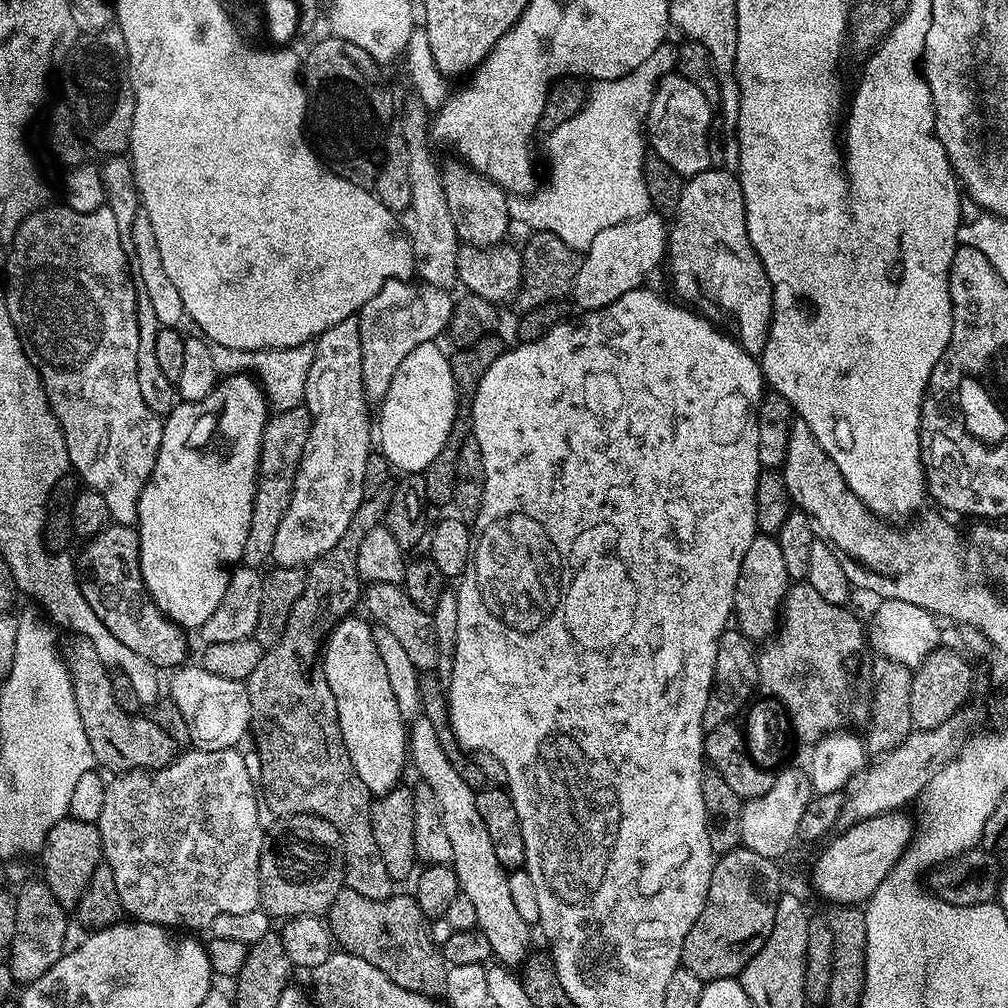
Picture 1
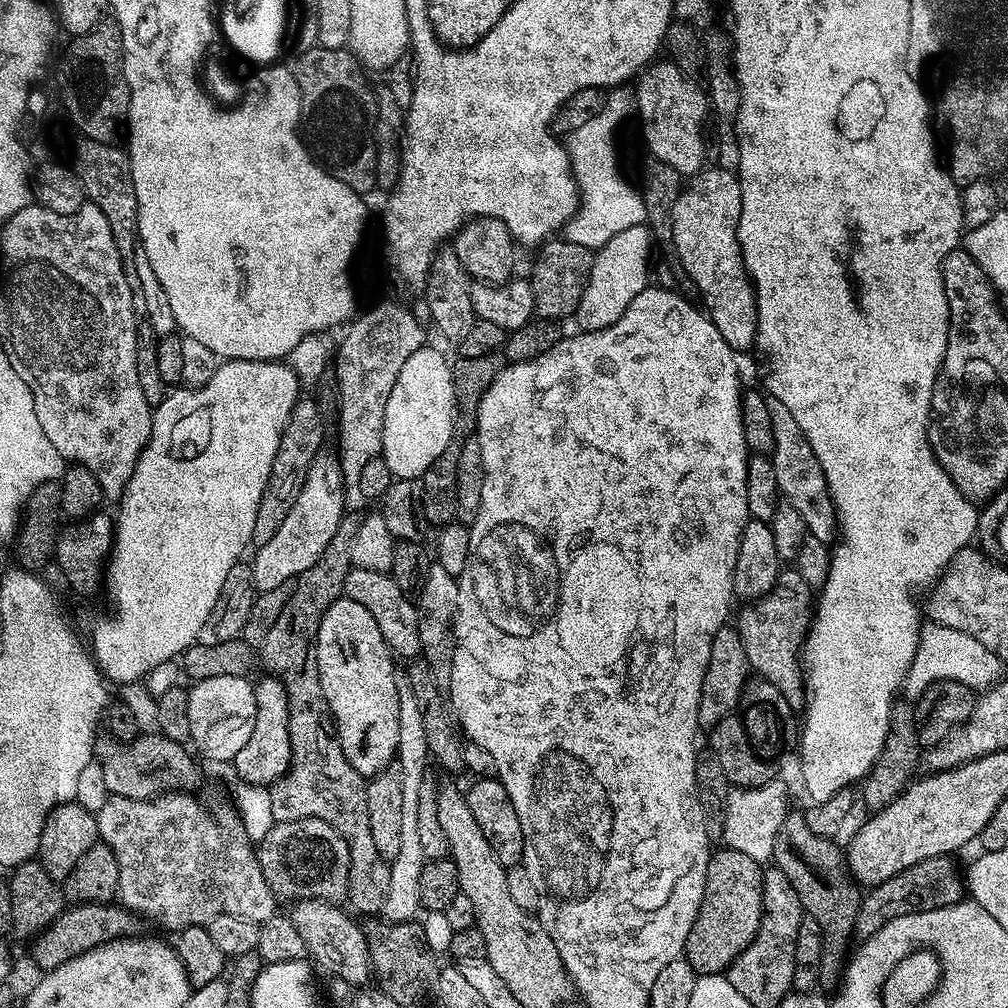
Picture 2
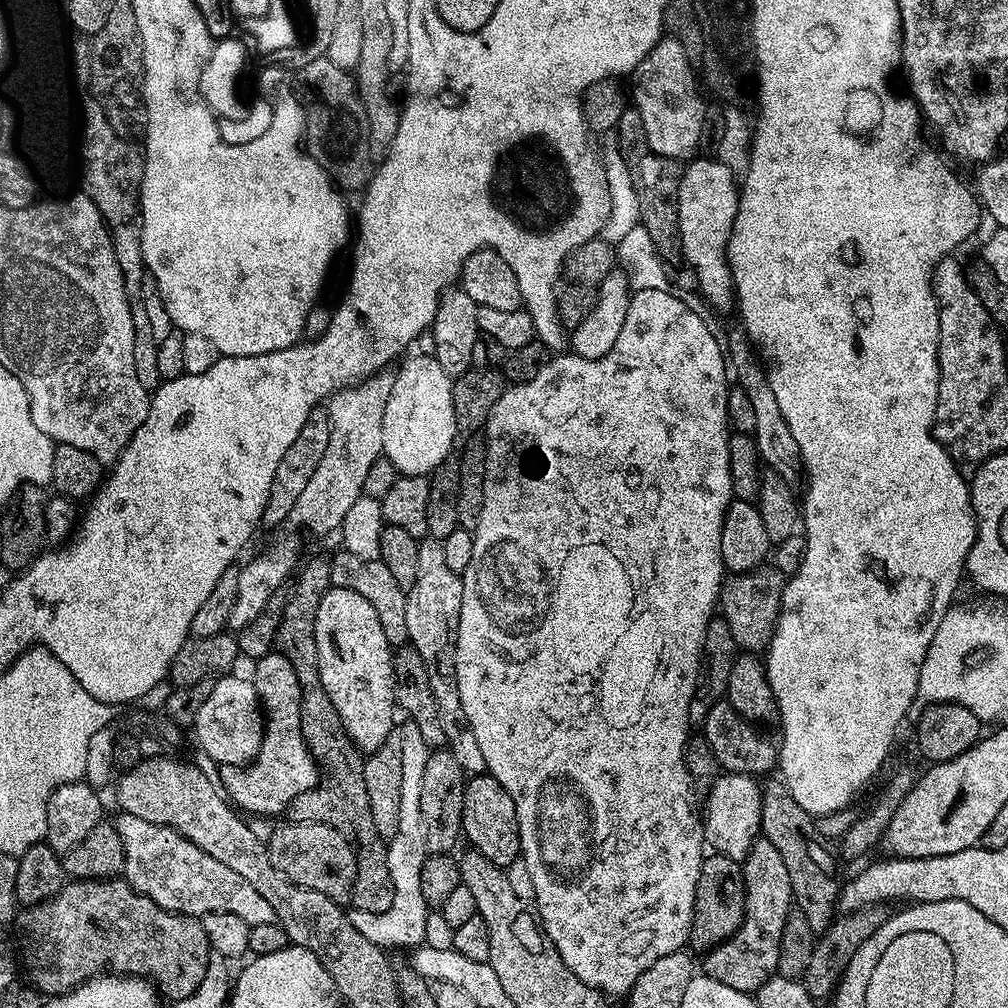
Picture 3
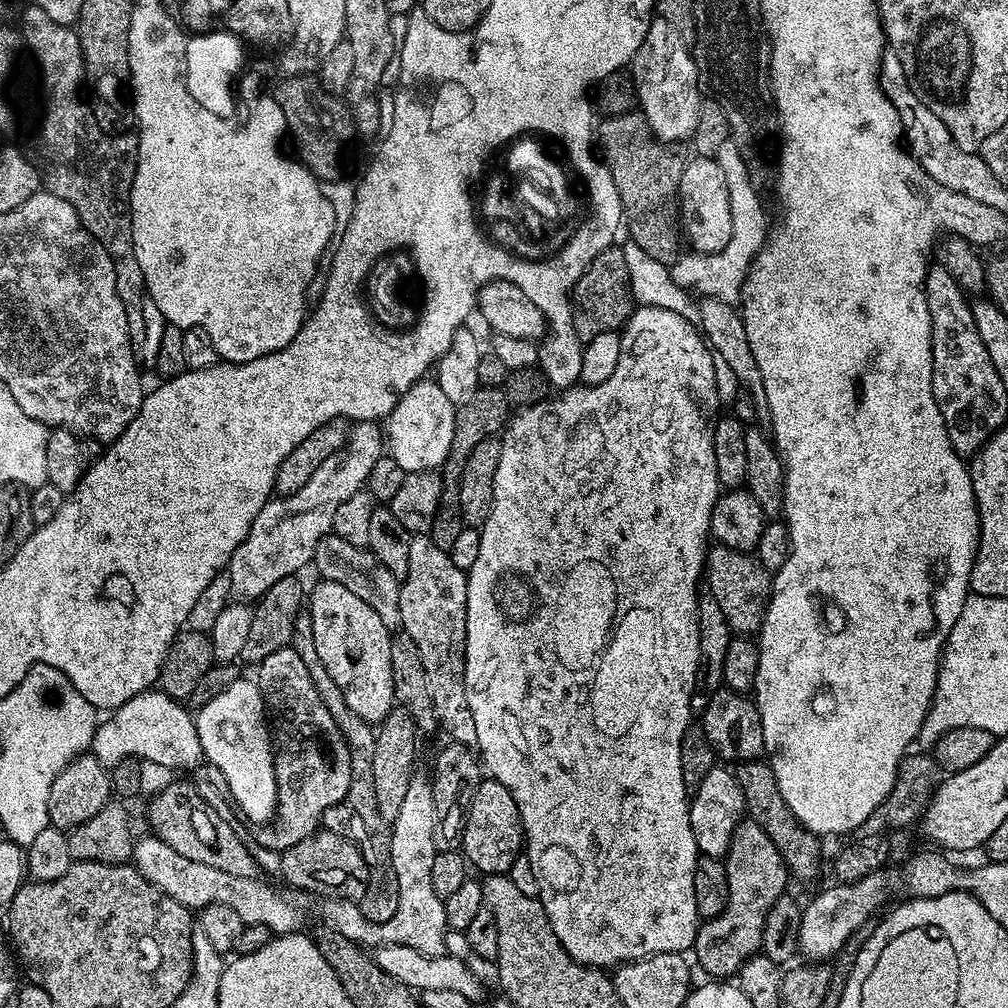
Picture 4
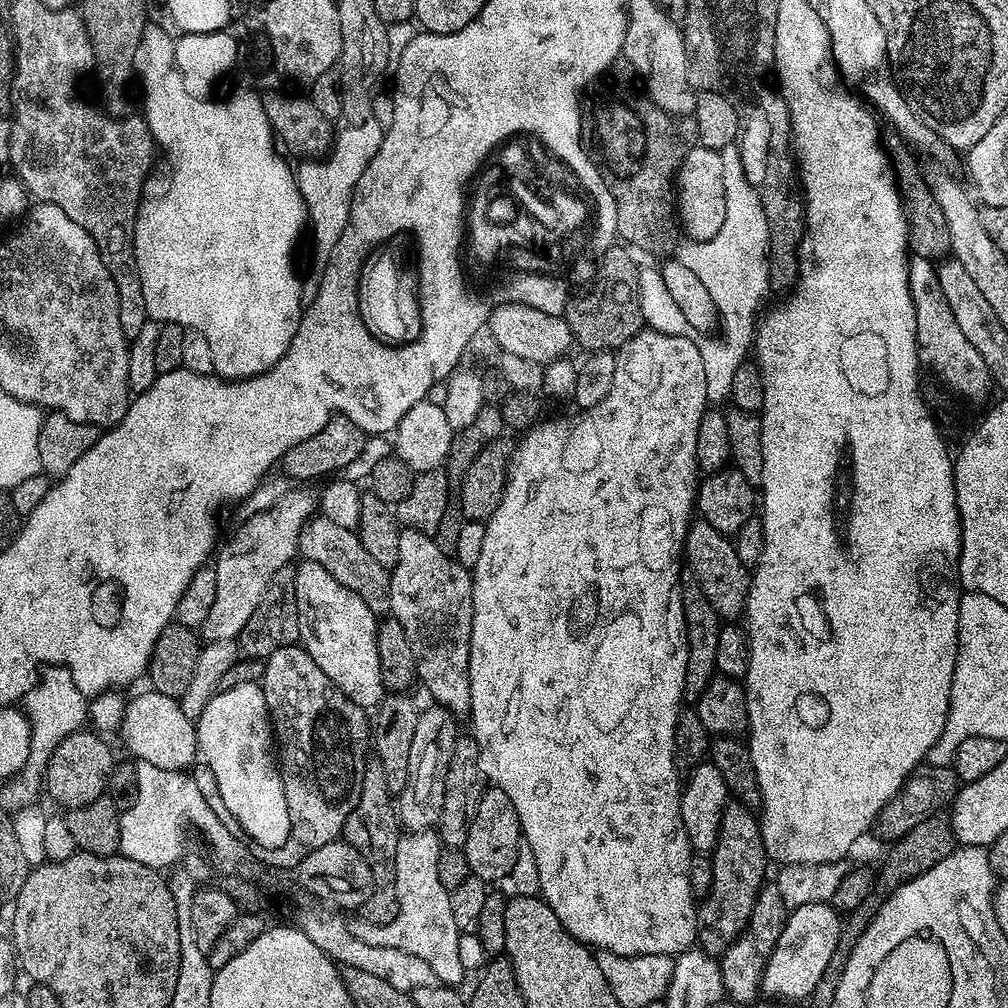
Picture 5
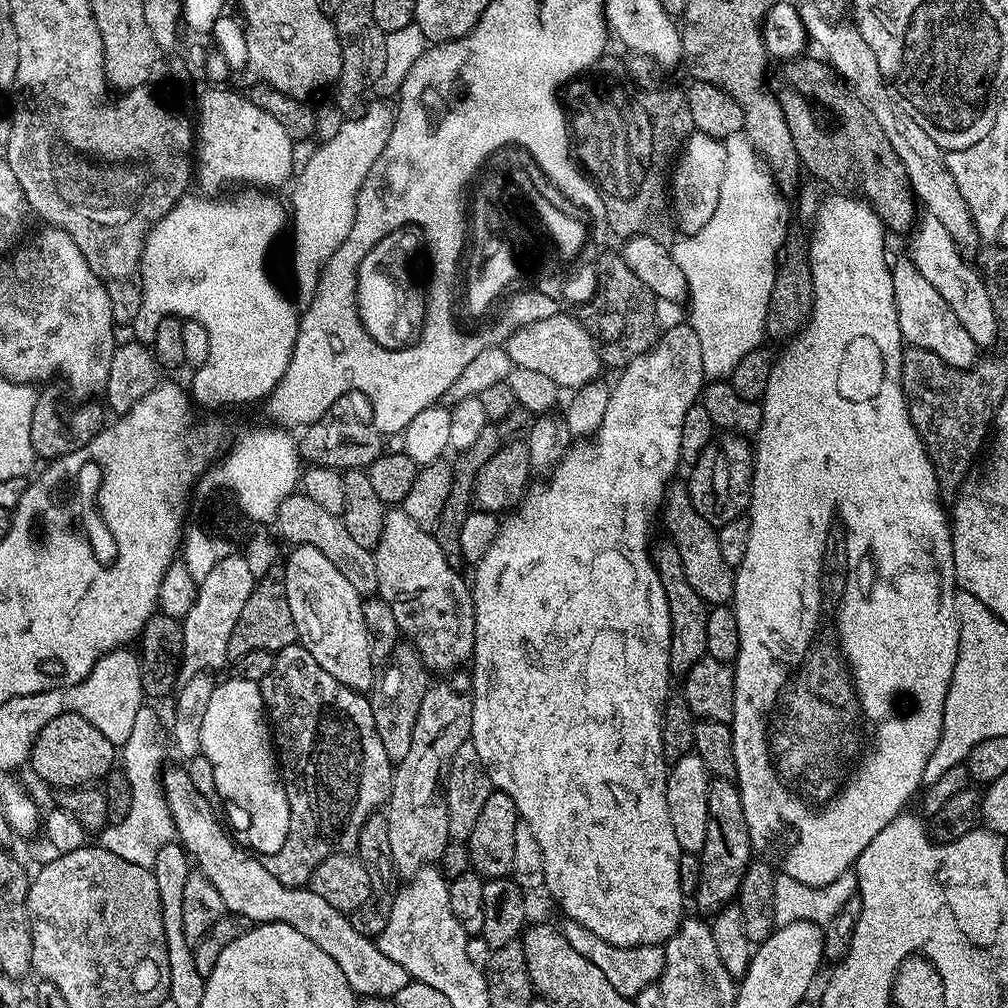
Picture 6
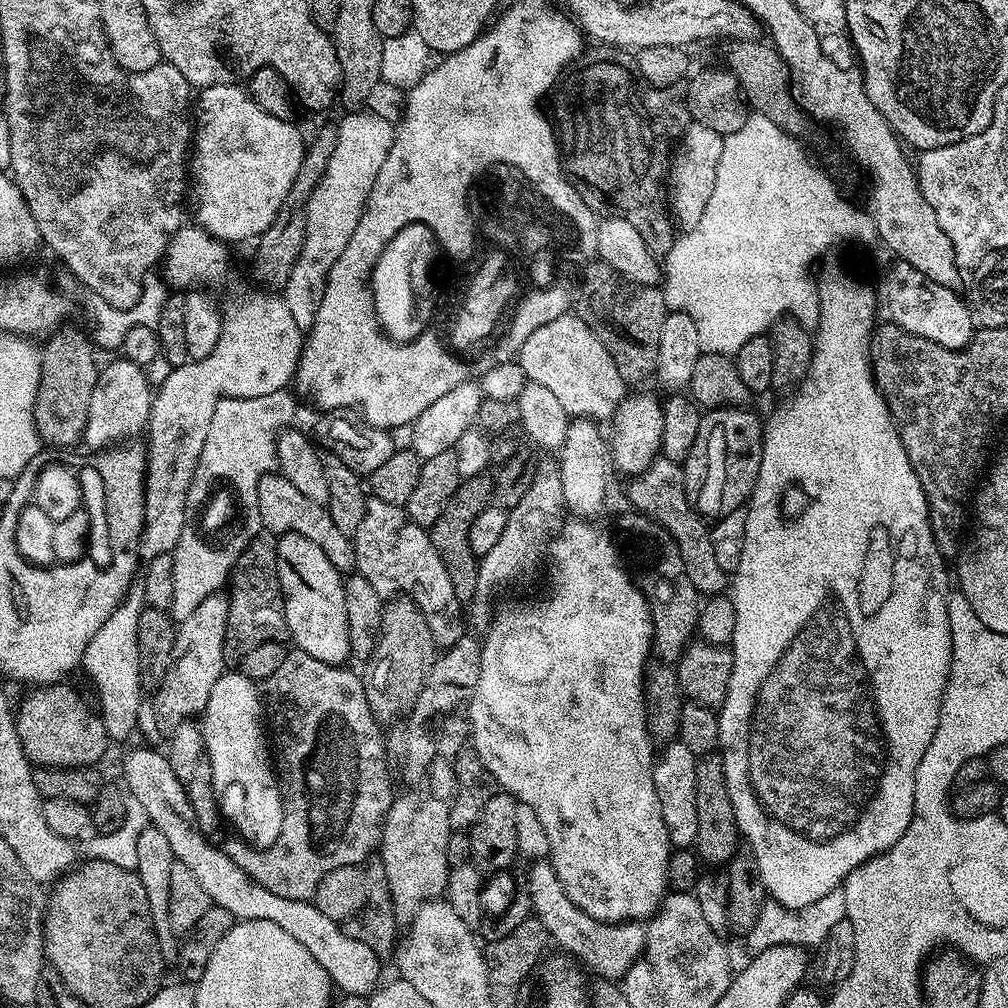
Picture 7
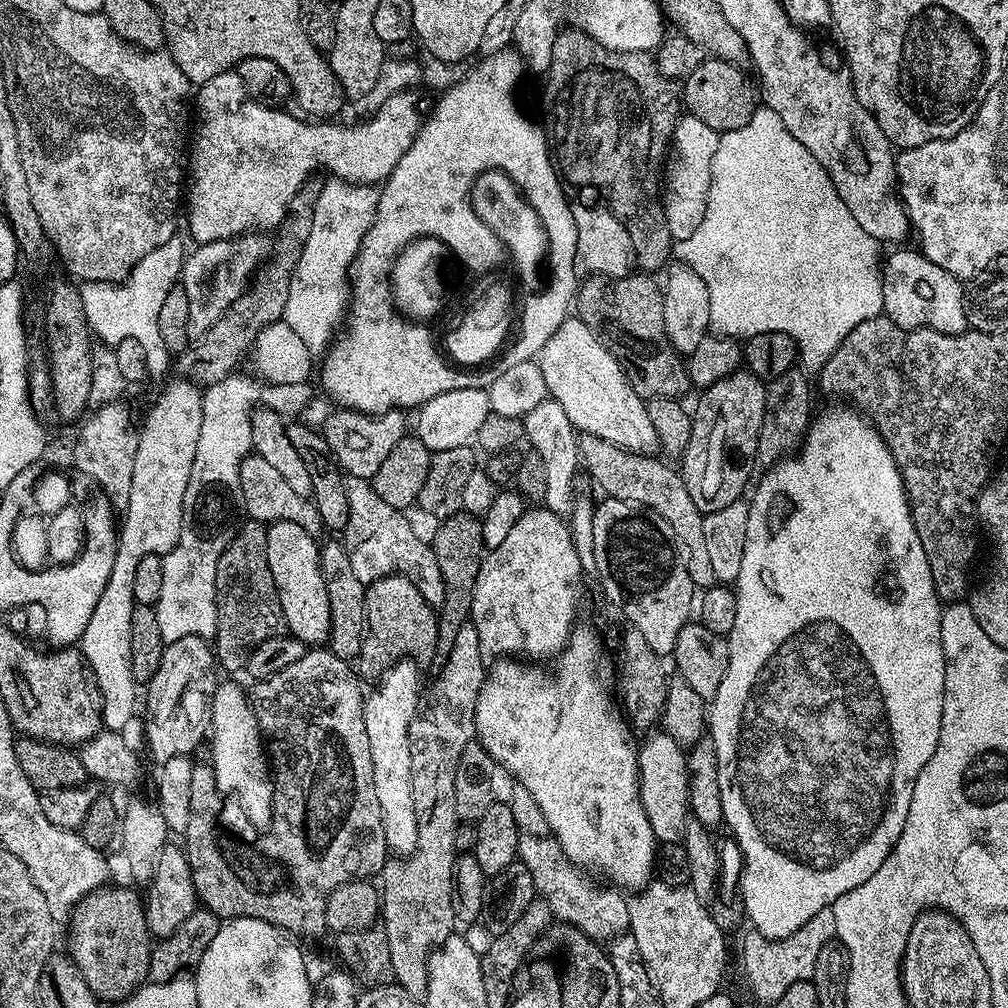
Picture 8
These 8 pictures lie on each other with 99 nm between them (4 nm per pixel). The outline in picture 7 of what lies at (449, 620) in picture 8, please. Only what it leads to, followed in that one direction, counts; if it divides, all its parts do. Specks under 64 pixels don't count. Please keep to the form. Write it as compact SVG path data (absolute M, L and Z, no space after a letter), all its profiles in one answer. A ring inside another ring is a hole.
M487 475L461 479L454 498L446 502L446 510L442 510L438 522L430 529L434 550L438 550L438 558L442 558L442 566L446 566L446 574L450 574L450 583L454 585L454 594L461 602L471 602L478 583L480 561L474 550L470 550L470 526L474 526L474 518L489 508L493 500L494 484Z

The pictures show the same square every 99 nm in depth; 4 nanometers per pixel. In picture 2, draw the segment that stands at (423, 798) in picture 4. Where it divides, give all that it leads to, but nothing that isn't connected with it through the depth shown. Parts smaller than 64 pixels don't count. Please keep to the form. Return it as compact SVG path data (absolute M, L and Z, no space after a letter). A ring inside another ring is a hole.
M406 674L397 675L398 686L398 746L396 747L396 760L402 766L402 843L398 850L398 858L390 862L390 894L382 913L383 919L388 922L411 921L421 911L418 898L418 878L422 878L425 866L422 854L422 841L418 839L418 794L425 787L424 771L430 765L430 753L426 746L426 729L422 723L422 713L418 711L418 701L414 698L414 690L410 690L410 678Z

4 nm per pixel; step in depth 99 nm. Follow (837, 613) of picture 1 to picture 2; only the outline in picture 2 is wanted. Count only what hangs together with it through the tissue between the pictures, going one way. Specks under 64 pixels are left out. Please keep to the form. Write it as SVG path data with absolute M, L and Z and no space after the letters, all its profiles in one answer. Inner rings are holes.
M794 566L785 567L774 582L774 586L765 596L745 603L740 613L737 611L734 616L734 627L736 633L742 638L742 646L746 650L748 667L759 679L770 682L786 702L790 702L793 710L803 709L806 703L804 691L804 673L802 671L802 649L804 638L808 635L808 625L814 615L814 589L798 574Z

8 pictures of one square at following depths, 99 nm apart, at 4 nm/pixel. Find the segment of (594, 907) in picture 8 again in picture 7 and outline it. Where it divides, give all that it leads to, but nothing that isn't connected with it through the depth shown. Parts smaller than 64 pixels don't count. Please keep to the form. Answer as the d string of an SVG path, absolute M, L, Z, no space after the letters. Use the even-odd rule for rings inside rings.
M538 860L529 868L532 869L528 872L526 891L532 899L535 919L544 923L551 943L557 944L560 947L557 949L575 958L585 969L593 968L597 977L613 982L623 980L626 970L630 970L630 966L634 966L636 961L645 955L648 946L645 925L640 922L607 924L598 918L590 918L586 910L582 910L570 900L570 894L566 894L562 882L558 882L558 874L552 863L548 860Z

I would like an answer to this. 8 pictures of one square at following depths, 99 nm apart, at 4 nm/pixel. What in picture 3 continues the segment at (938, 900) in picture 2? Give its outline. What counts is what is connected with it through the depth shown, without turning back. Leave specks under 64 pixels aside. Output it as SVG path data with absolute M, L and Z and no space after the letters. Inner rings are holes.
M865 904L864 907L847 914L840 914L829 924L828 929L813 943L808 969L804 972L802 983L812 999L823 1002L835 993L843 975L848 970L848 963L858 955L860 948L871 941L873 934L890 918L889 905Z

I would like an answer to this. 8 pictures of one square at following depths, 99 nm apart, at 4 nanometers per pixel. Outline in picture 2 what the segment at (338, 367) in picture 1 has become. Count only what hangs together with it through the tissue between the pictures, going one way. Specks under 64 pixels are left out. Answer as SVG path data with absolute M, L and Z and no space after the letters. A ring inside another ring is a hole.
M327 454L314 458L310 470L306 474L306 482L302 486L302 494L298 494L290 514L282 521L282 526L270 538L270 542L259 545L255 549L256 557L250 560L252 580L256 583L257 593L274 590L278 586L295 581L318 558L322 558L322 550L330 546L330 538L338 534L338 526L346 515L344 508L344 488L346 481L339 463Z

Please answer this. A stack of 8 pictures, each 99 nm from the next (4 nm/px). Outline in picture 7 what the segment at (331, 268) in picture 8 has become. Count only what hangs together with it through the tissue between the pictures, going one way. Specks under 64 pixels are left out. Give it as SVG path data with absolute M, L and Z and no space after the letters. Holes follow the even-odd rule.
M349 111L344 117L345 120L338 124L334 154L304 208L305 241L282 287L290 315L302 330L311 328L314 314L318 314L330 266L338 262L338 254L346 250L346 242L350 242L354 229L358 227L358 218L362 218L378 170L382 170L382 162L386 162L386 154L390 154L390 146L396 137L393 121L380 118L373 112Z

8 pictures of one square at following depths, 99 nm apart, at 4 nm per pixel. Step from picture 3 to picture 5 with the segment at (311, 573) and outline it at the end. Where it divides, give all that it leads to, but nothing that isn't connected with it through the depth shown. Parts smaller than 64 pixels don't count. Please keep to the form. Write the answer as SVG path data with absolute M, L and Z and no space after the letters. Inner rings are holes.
M372 758L365 763L362 778L362 794L358 806L346 818L343 839L372 867L372 896L362 902L358 909L359 919L365 920L369 926L379 926L394 922L398 914L398 898L396 897L396 869L393 867L398 842L402 835L398 823L398 808L394 803L393 793L388 791L388 783L379 760Z

